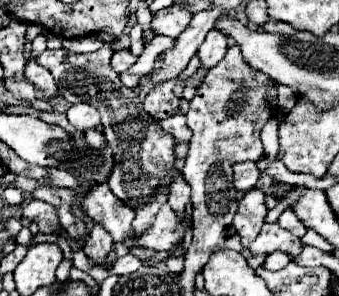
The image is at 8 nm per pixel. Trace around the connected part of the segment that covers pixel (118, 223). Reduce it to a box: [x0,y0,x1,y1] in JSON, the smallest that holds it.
[80,183,134,241]

